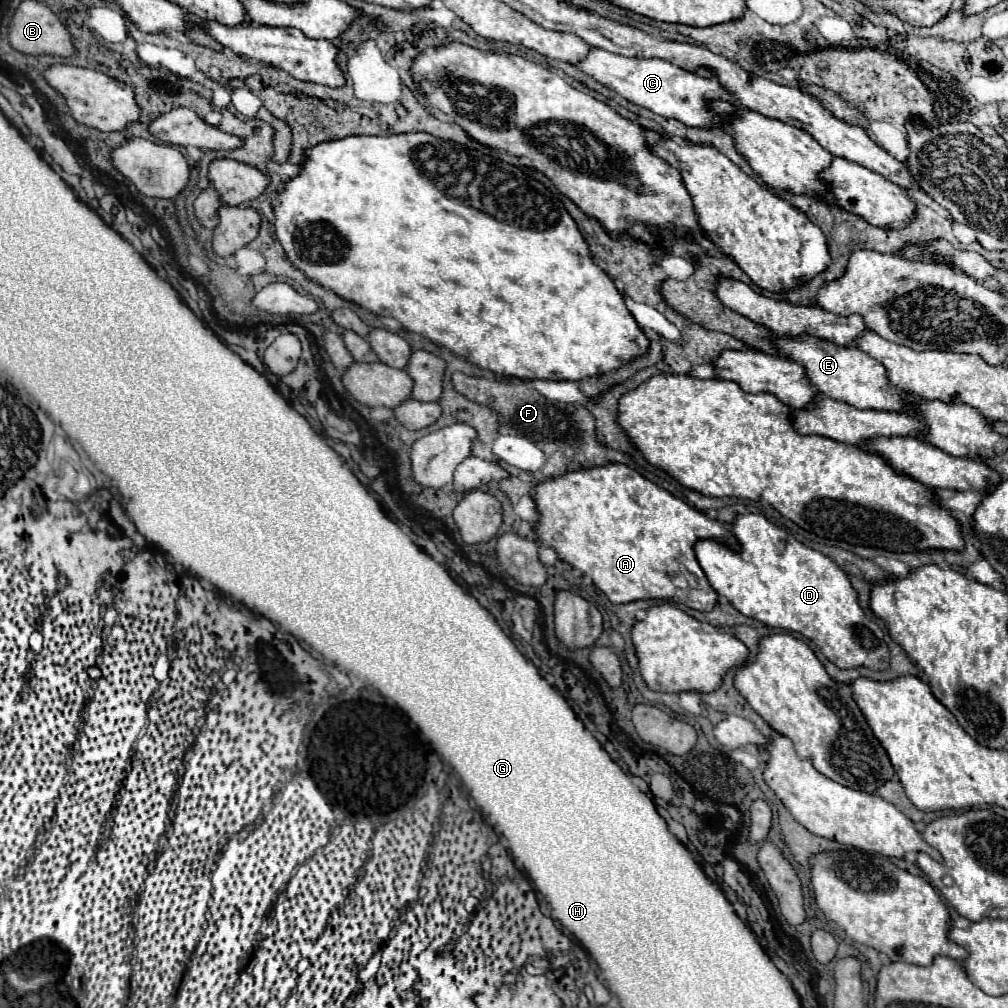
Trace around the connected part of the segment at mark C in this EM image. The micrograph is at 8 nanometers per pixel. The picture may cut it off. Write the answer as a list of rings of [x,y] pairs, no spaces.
[[[592,47],[586,59],[578,61],[576,67],[586,75],[590,75],[592,79],[596,79],[598,83],[620,93],[630,103],[646,107],[656,115],[678,119],[690,127],[718,127],[724,123],[722,115],[714,115],[708,109],[708,101],[730,99],[732,103],[736,103],[728,91],[722,91],[720,83],[714,83],[714,79],[702,79],[662,59],[624,57],[624,55],[616,55],[616,53]]]

